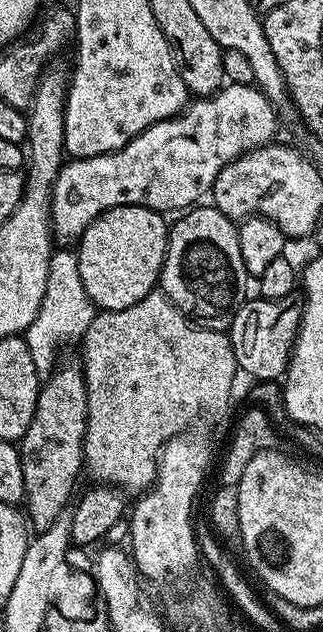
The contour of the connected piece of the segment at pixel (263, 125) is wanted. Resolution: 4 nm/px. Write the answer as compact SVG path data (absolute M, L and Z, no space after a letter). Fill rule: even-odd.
M232 83L214 95L195 98L177 115L144 129L118 151L63 162L50 202L53 238L81 239L94 219L114 207L147 207L159 213L193 208L226 165L275 138L278 115L274 111L275 104L257 86Z

